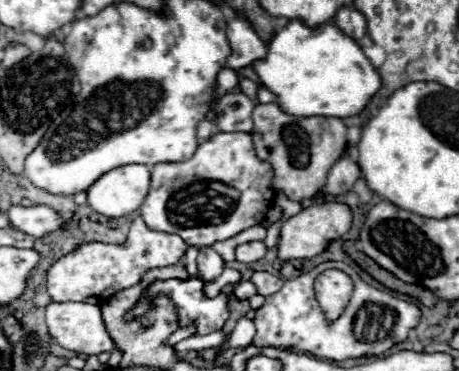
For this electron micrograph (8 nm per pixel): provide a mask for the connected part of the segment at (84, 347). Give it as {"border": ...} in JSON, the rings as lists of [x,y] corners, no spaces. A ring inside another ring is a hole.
{"border":[[[49,303],[45,307],[45,319],[49,327],[49,335],[65,349],[71,349],[79,355],[99,355],[103,351],[111,351],[115,345],[105,331],[101,321],[99,305],[87,303],[87,307],[65,307],[65,303]]]}

